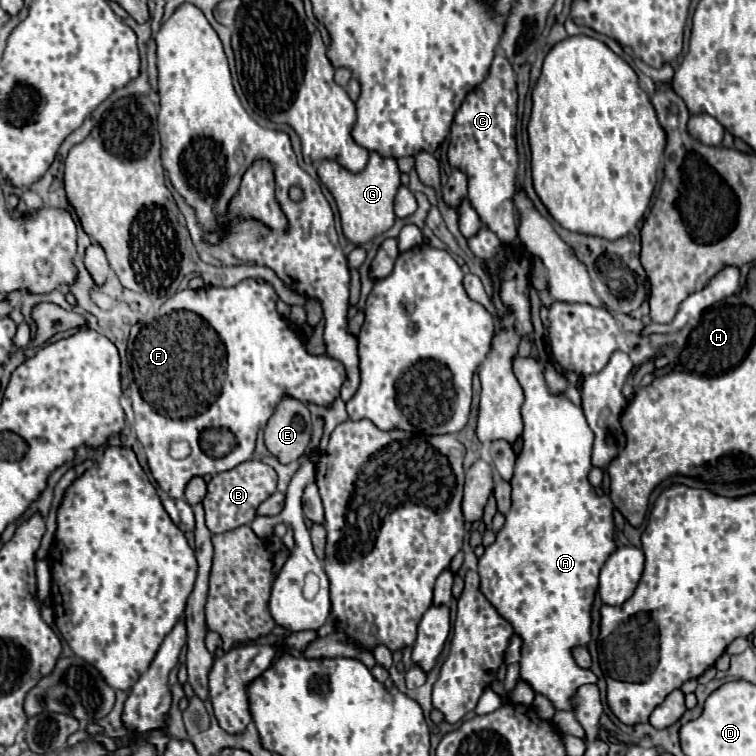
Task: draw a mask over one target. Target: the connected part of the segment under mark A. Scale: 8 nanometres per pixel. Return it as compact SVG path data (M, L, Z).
M516 356L514 358L514 374L524 390L524 404L522 404L522 418L524 418L524 444L522 444L522 450L516 458L516 466L514 466L514 476L510 480L512 484L512 508L510 512L506 514L506 524L504 528L496 534L496 540L494 544L490 544L484 554L478 558L478 574L480 574L480 590L482 594L490 600L490 604L496 608L496 612L508 620L514 628L514 632L522 638L522 656L520 656L520 680L528 682L530 688L536 692L536 694L542 694L546 696L552 706L556 710L568 710L568 712L574 712L576 710L576 692L580 686L584 684L596 684L598 678L594 676L594 672L590 670L582 670L576 660L574 660L574 654L572 650L576 646L588 646L590 642L590 626L592 626L592 604L594 604L594 596L596 596L596 590L598 590L598 574L602 570L602 566L606 564L608 556L618 548L616 540L614 540L614 506L612 506L612 500L606 496L606 494L596 494L594 486L590 484L588 480L588 474L592 470L592 464L590 464L590 454L592 454L592 442L594 442L594 432L590 432L588 424L586 424L586 418L584 418L584 412L580 406L572 404L570 398L566 394L552 394L546 380L544 380L544 368L542 364L528 356L528 358L522 358L522 356Z

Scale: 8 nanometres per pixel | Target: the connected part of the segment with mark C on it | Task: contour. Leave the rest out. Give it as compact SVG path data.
M496 54L488 78L468 92L460 110L454 116L450 130L448 162L450 166L466 172L468 176L468 198L480 220L504 242L516 240L516 216L512 196L516 192L516 74L510 62Z

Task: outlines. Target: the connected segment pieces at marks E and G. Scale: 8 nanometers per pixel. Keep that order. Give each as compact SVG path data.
M284 398L278 404L274 416L268 420L264 436L266 448L278 458L280 464L298 460L312 442L312 422L308 406L294 398Z
M370 152L368 166L358 174L346 170L338 162L324 160L318 166L318 178L326 184L326 188L330 190L330 194L336 200L340 220L342 220L342 232L350 242L354 242L356 246L362 246L362 244L370 242L374 236L392 228L392 224L396 220L394 196L400 186L400 170L398 170L398 164L394 158L384 158L376 152Z

